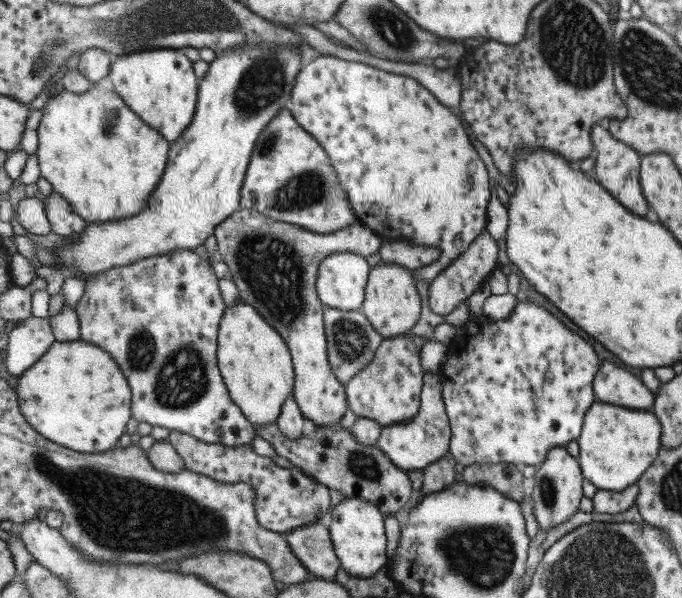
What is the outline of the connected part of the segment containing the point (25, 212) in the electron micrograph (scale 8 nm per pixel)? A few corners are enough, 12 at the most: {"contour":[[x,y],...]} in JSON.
{"contour":[[25,197],[16,220],[33,234],[54,232],[45,201]]}

